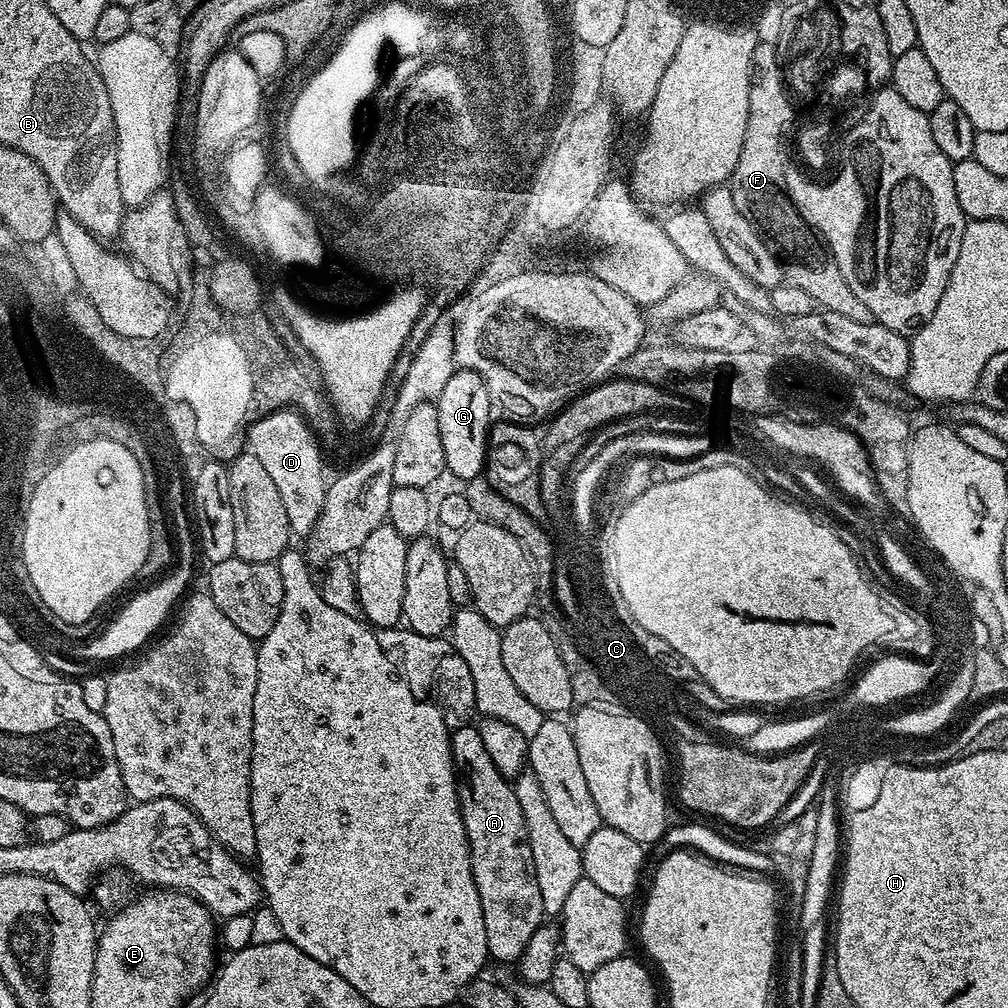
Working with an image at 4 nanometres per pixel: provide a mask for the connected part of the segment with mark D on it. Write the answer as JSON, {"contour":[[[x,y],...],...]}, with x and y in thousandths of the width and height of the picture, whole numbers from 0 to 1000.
{"contour":[[[278,406],[261,413],[246,425],[245,445],[267,469],[280,495],[286,512],[289,529],[304,532],[309,528],[321,501],[322,486],[325,481],[323,460],[319,446],[313,438],[311,426],[305,420],[294,417],[295,408]]]}

